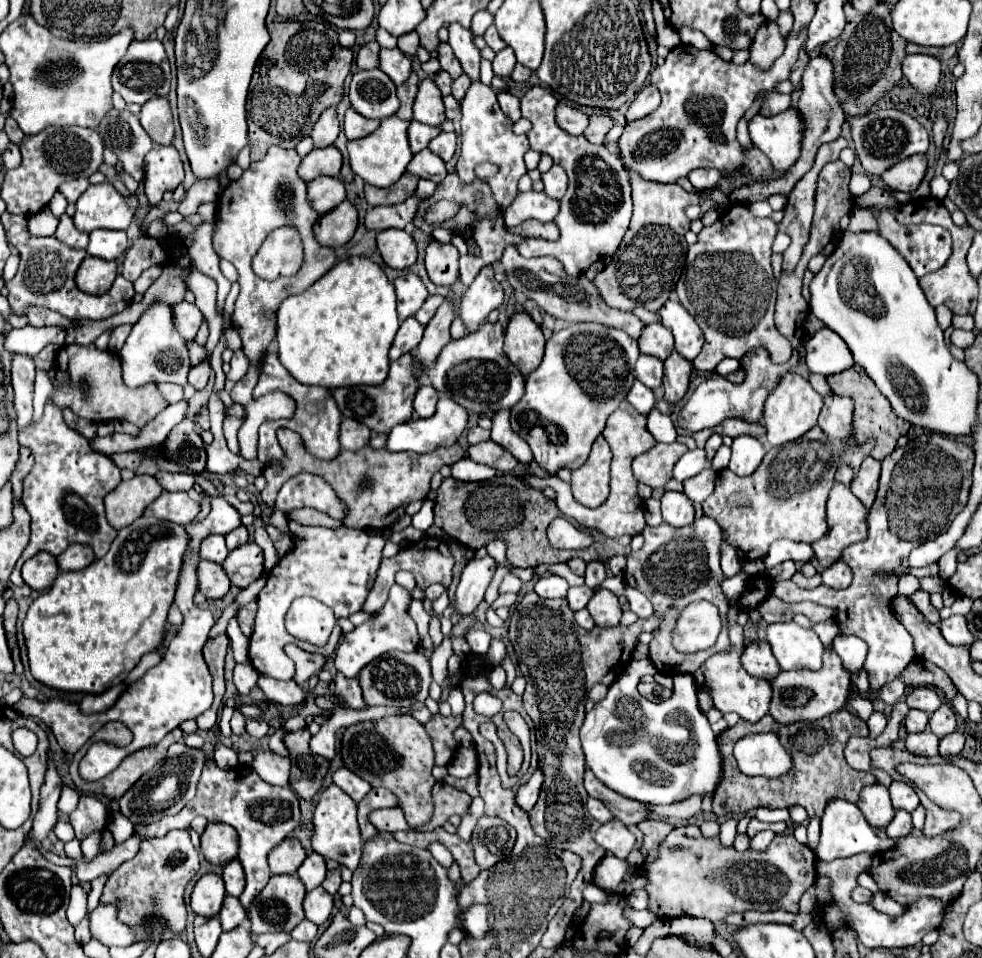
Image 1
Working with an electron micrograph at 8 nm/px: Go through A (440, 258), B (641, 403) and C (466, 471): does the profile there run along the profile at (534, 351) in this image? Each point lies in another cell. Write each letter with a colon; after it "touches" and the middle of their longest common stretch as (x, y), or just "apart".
A: apart
B: apart
C: apart

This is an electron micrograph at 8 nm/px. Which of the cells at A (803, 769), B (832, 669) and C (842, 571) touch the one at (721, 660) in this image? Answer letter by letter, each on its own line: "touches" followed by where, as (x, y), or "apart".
A: touches (755, 722)
B: touches (771, 697)
C: apart

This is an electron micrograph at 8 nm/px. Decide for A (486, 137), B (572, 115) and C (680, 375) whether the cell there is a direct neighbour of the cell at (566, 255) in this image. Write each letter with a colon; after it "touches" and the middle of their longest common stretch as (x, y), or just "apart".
A: touches (528, 141)
B: touches (559, 124)
C: apart

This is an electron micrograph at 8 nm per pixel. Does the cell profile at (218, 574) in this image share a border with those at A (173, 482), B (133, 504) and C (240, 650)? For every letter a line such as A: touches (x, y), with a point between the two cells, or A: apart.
A: apart
B: apart
C: apart

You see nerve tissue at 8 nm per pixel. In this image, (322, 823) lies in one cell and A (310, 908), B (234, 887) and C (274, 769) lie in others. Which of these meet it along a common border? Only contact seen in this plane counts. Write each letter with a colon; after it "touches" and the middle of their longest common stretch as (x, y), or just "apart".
A: apart
B: apart
C: apart

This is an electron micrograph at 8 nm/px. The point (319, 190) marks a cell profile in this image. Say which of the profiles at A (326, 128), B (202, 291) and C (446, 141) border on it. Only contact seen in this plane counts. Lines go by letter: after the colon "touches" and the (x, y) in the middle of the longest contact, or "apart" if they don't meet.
A: apart
B: apart
C: apart

